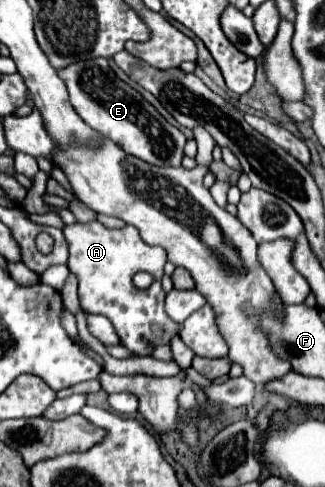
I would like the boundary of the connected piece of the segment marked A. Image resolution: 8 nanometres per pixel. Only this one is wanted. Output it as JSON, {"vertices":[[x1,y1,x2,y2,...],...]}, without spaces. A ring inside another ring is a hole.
{"vertices":[[98,221,76,223,74,227,64,229,64,237,68,241,68,269,78,277,78,295,82,301,82,309,92,309,92,313,104,315,114,325,122,345,134,351,138,357,150,355,154,347,169,343,174,360,182,370,191,366,195,354,188,348,179,336,180,325,174,325,164,311,164,291,172,291,172,279,162,277,166,265,166,251,162,247,150,247,142,241,138,229,106,229],[138,271,146,271,154,277,154,283,148,289,136,289,132,277],[162,279,162,287,160,287],[162,299,162,305,158,305],[170,339,171,342,170,342]]}

